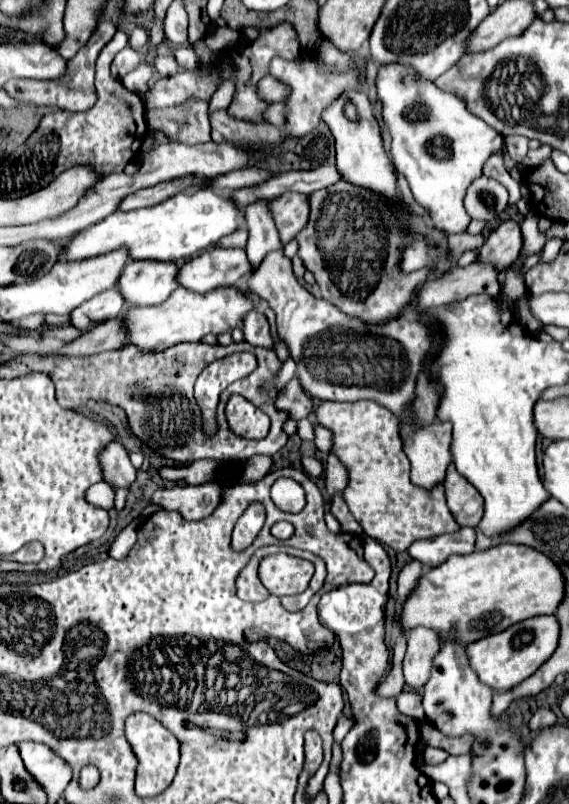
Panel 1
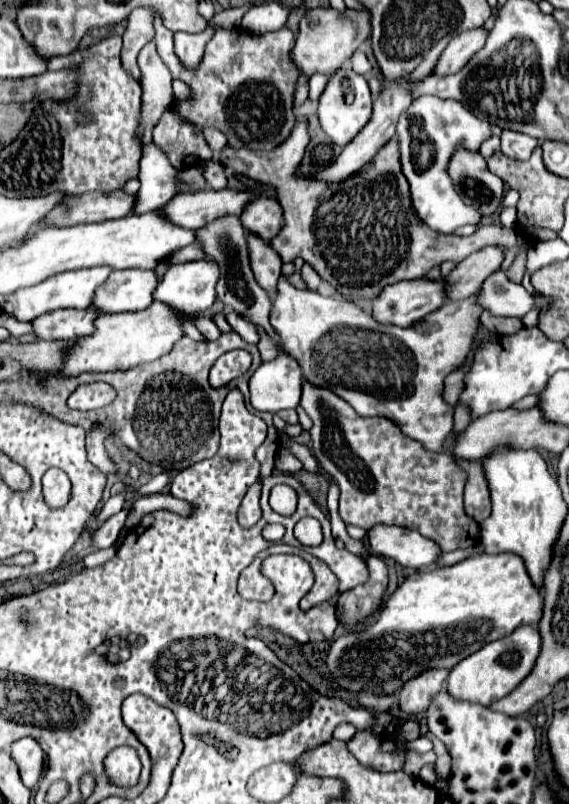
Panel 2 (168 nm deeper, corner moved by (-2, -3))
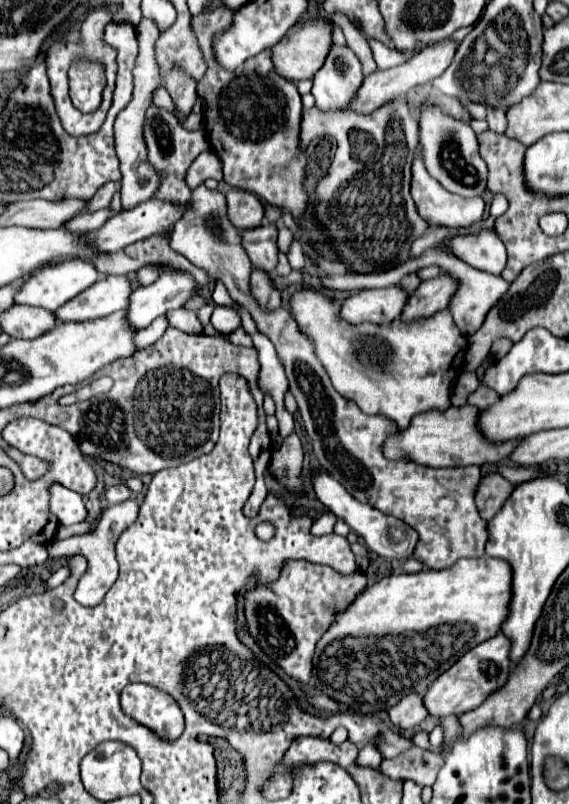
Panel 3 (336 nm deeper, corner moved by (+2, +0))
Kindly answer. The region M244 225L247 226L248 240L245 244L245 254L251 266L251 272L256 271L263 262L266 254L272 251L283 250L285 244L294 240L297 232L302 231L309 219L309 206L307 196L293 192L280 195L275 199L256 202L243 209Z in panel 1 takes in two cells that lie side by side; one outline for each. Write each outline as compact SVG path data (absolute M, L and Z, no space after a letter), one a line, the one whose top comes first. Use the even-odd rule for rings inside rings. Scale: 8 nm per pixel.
M287 192L287 194L269 200L268 207L283 244L294 240L294 236L304 229L309 219L306 195Z
M269 201L256 202L243 209L245 216L243 223L247 226L248 233L245 254L251 266L251 272L256 271L266 254L283 250L285 247L277 234L268 203Z

